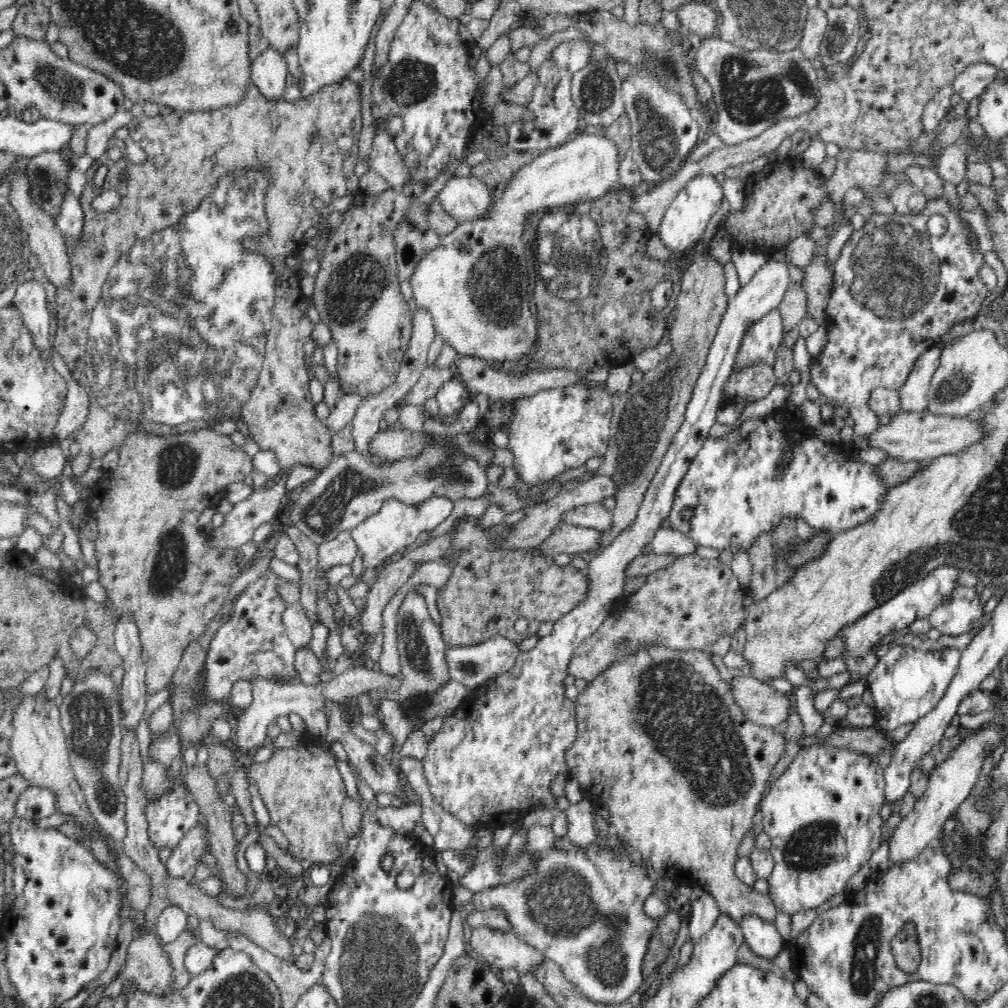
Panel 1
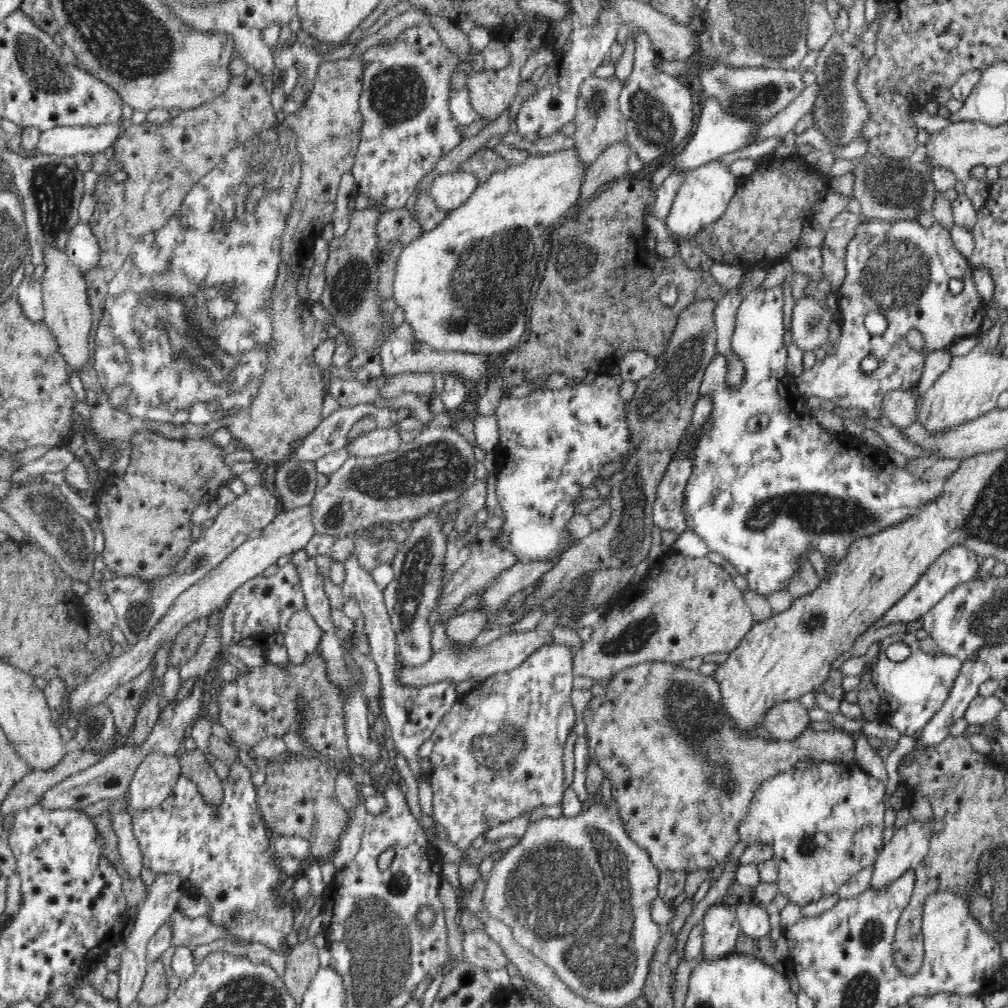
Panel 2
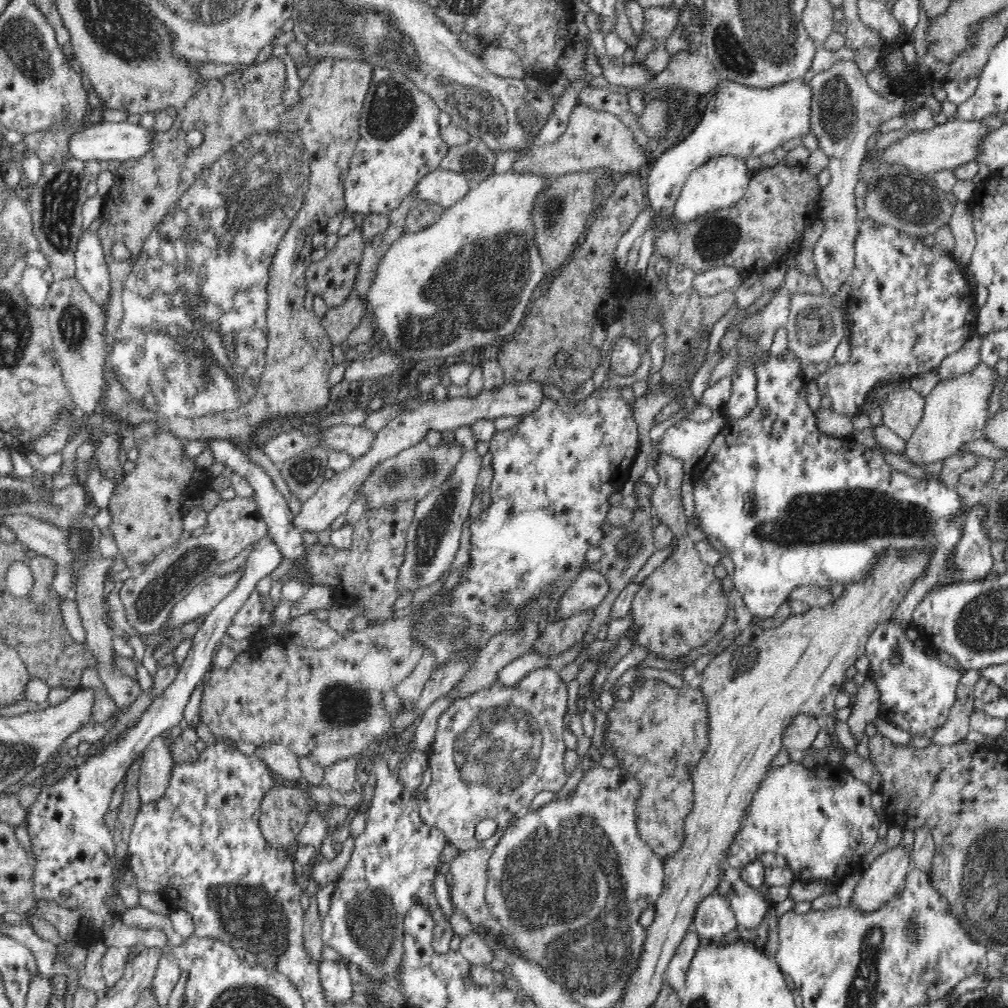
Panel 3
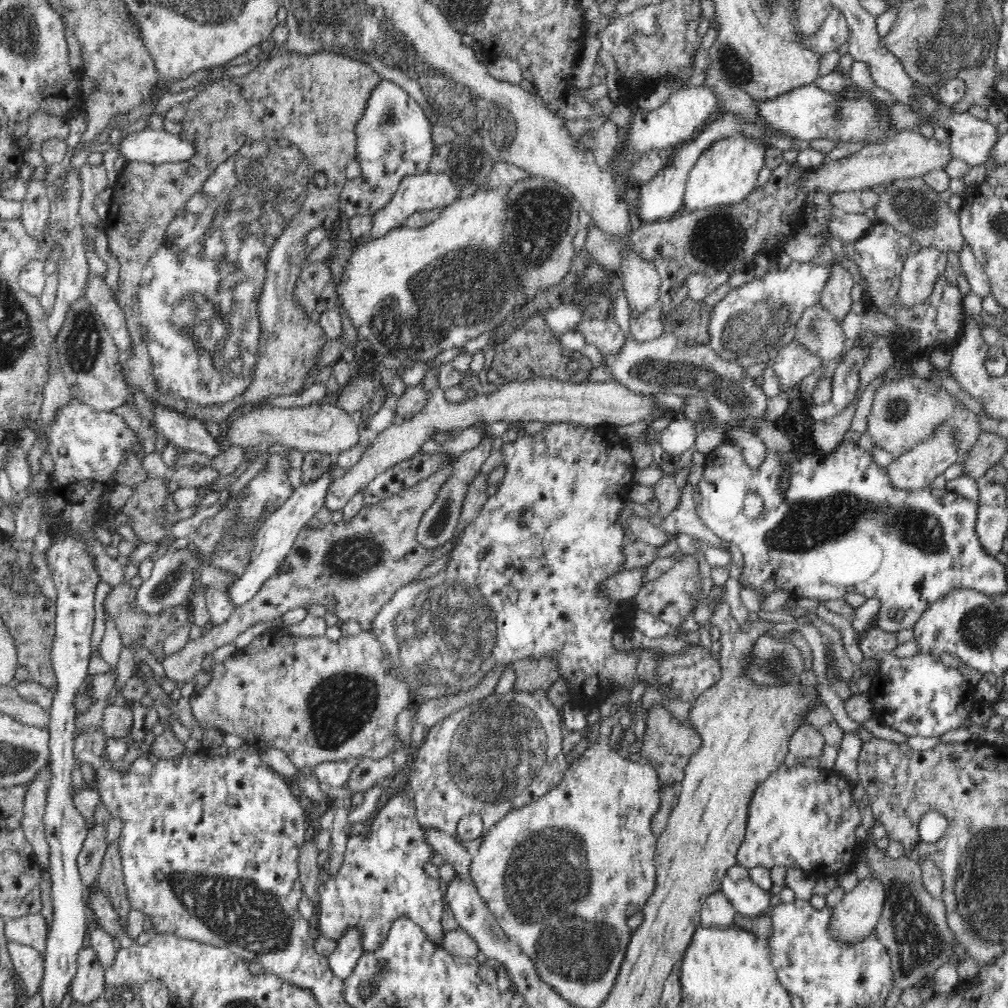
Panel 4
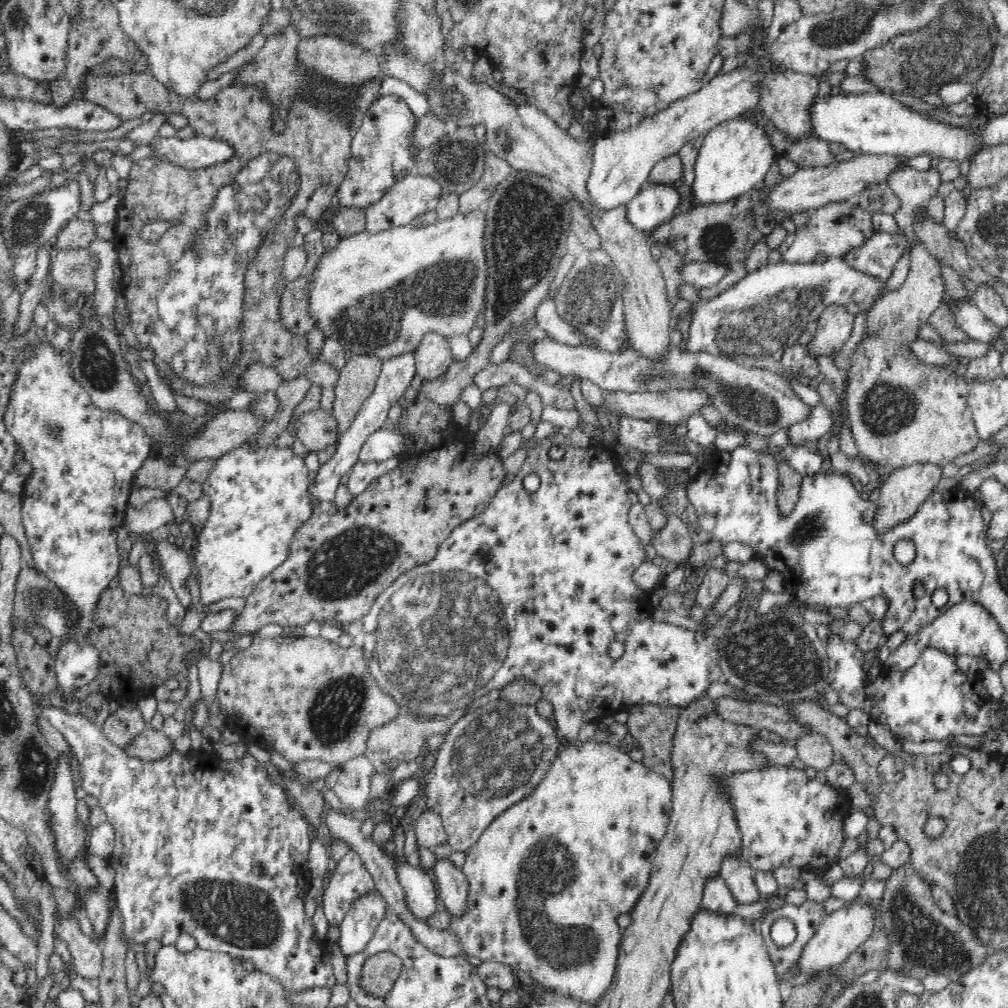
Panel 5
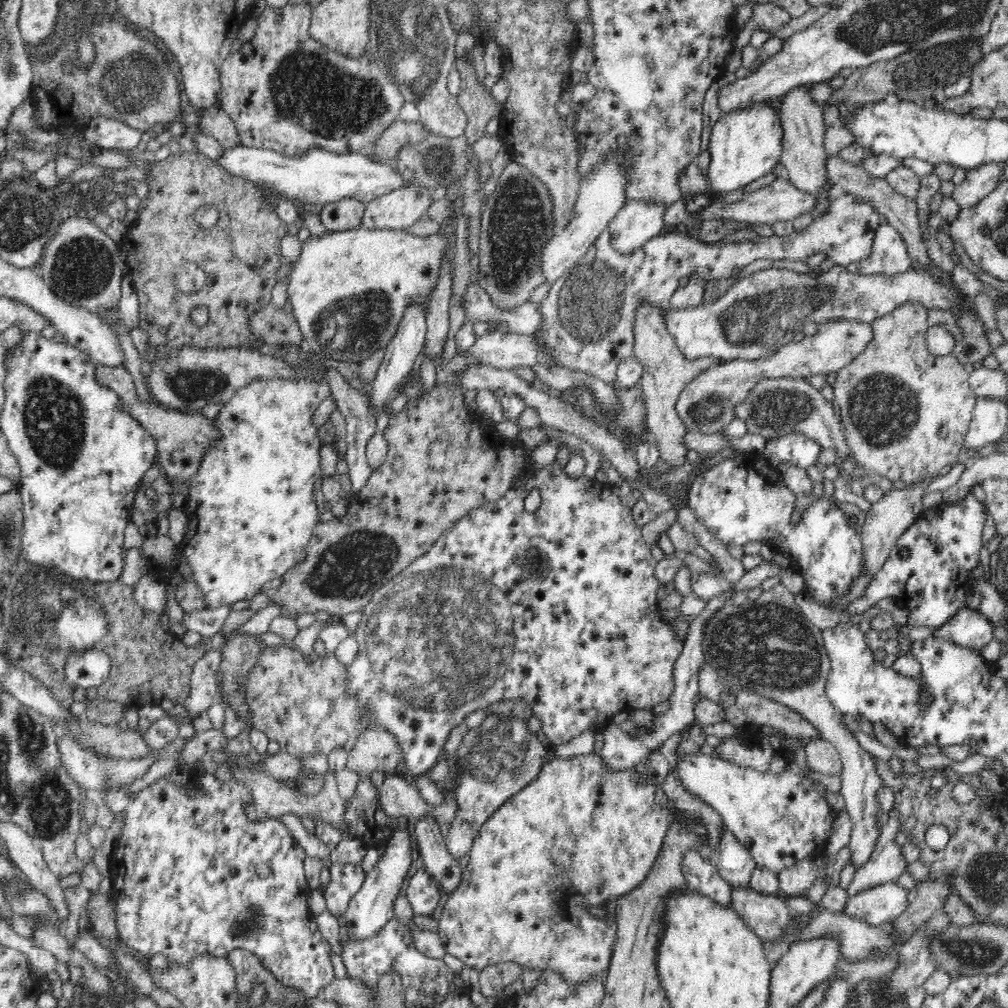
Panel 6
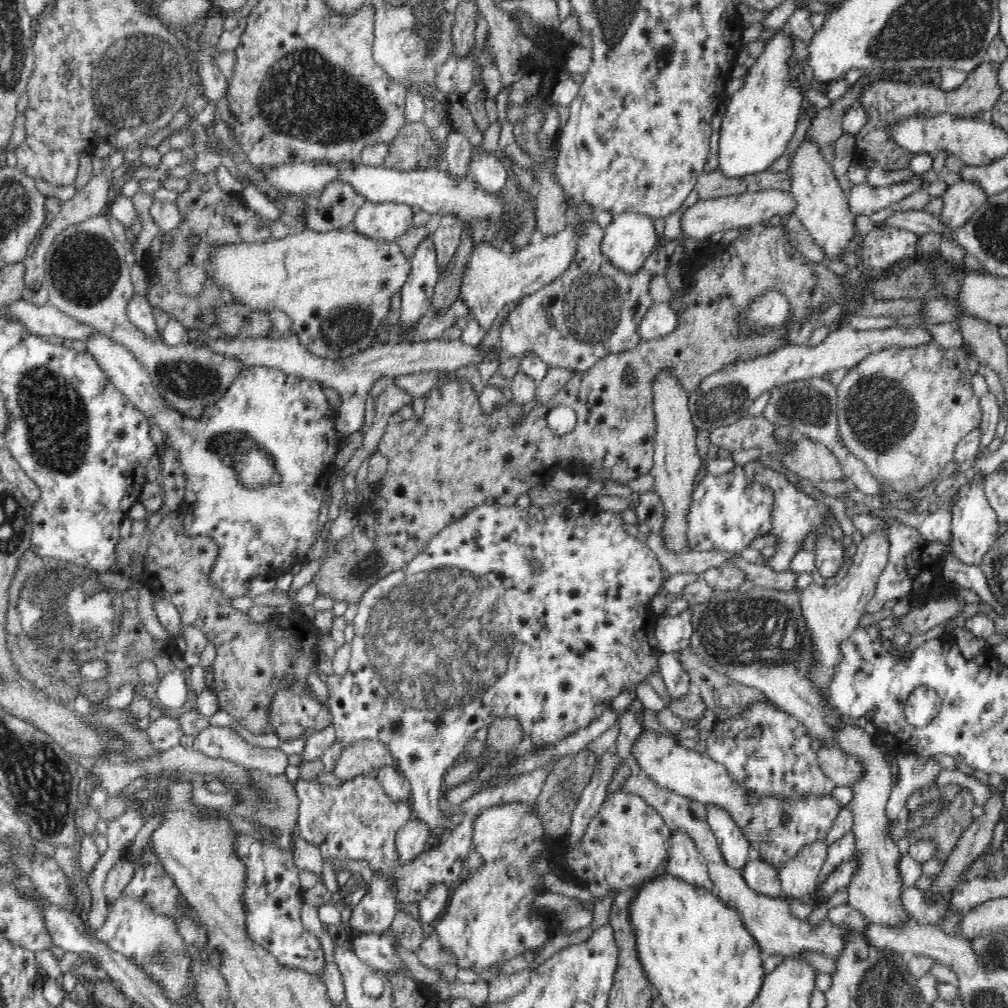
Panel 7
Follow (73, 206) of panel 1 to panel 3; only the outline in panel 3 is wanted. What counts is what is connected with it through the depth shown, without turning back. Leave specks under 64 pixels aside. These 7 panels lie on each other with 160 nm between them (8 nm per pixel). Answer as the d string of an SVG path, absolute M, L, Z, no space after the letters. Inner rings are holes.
M84 231L74 252L75 278L87 295L106 310L110 302L110 276L104 261L103 246L96 233Z

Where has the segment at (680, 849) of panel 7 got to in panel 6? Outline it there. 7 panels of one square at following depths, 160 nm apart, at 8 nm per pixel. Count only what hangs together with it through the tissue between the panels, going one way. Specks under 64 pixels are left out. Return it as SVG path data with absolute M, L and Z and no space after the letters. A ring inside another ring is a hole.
M692 849L684 853L681 865L688 889L702 893L716 903L732 904L730 883L720 876L714 862Z

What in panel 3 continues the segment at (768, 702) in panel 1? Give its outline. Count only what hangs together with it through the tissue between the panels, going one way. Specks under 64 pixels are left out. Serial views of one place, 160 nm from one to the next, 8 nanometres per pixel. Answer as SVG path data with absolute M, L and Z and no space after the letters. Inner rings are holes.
M799 715L782 734L783 746L788 750L807 750L818 736L820 721L808 715Z

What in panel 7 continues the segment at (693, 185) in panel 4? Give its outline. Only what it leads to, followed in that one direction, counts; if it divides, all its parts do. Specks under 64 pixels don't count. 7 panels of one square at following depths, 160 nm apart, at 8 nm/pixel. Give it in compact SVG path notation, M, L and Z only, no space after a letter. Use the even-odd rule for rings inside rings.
M770 32L764 51L750 64L743 88L730 97L719 132L718 168L730 178L764 172L788 148L806 98L792 86L788 58L794 54L790 32Z

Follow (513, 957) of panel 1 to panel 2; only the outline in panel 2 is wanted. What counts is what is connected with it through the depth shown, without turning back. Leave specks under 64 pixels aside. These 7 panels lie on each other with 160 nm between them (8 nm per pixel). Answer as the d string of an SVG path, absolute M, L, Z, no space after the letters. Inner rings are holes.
M484 930L462 933L464 935L462 954L465 962L472 962L478 968L486 968L486 970L506 968L510 963L502 948L490 939L490 935Z

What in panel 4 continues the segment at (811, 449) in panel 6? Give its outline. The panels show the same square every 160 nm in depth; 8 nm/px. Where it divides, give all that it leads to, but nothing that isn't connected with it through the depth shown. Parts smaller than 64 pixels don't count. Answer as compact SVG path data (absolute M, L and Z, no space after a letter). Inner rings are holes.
M853 347L844 352L842 362L832 377L832 400L823 405L813 405L808 411L812 422L829 420L840 414L852 402L856 402L859 393L859 372L868 358L869 348Z

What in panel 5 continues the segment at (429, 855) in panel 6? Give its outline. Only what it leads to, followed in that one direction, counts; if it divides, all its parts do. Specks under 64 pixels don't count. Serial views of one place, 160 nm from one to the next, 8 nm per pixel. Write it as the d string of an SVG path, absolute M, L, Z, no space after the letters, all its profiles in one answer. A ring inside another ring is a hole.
M447 857L438 859L430 873L447 911L457 918L464 916L468 910L466 899L469 895L469 882L463 869L456 867Z

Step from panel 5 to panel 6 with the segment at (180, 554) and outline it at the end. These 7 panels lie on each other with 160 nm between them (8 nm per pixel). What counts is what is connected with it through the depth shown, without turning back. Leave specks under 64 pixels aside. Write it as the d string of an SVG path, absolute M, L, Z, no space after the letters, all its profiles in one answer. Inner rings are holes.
M223 604L216 608L203 608L186 612L183 614L182 623L187 630L192 630L201 634L202 637L212 638L220 631L224 620L228 617L232 608L229 604Z

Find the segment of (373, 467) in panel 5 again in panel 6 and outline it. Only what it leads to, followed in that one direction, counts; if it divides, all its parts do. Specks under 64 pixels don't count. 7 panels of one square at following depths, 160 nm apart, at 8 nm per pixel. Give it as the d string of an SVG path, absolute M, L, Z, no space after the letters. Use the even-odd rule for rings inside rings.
M326 369L325 377L328 385L330 385L330 396L335 400L337 409L340 410L346 421L346 430L348 431L348 433L346 433L346 443L348 447L346 451L346 461L350 469L348 473L352 484L350 489L357 497L363 490L362 488L368 483L373 472L365 452L368 447L368 442L370 442L372 436L375 436L377 432L376 421L374 417L372 417L372 409L368 409L365 395L358 391L358 389L350 386L338 369Z

